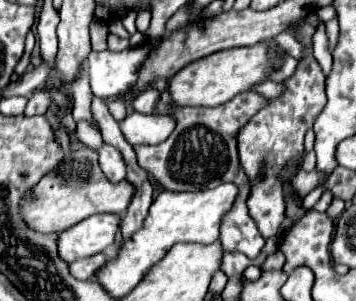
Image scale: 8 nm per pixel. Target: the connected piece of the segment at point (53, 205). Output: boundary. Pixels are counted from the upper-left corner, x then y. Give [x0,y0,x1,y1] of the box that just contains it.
[22,148,136,232]

